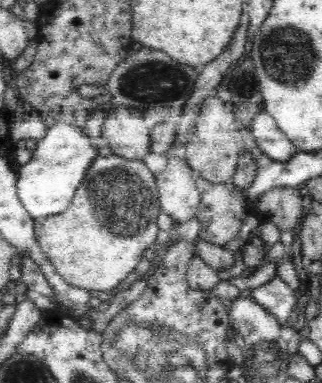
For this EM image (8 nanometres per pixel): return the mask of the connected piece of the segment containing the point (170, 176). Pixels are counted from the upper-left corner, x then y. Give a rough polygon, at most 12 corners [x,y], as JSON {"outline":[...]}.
{"outline":[[186,160],[155,174],[160,212],[176,225],[198,214],[201,196]]}

